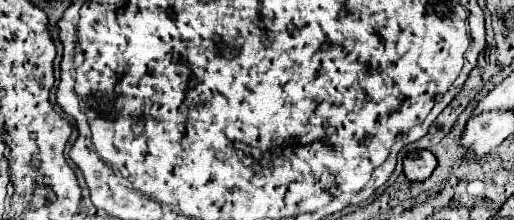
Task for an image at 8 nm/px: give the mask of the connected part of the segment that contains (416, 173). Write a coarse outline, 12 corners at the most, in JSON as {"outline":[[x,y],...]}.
{"outline":[[413,150],[403,160],[411,182],[427,180],[437,168],[429,150]]}

